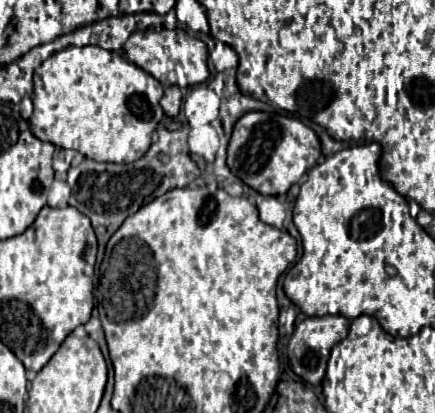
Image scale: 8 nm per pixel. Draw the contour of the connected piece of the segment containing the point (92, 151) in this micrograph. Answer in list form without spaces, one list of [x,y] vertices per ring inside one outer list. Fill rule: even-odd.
[[[96,45],[86,47],[66,47],[50,55],[34,71],[33,114],[30,129],[40,141],[48,141],[62,149],[76,149],[88,159],[110,161],[110,163],[130,163],[142,157],[150,143],[152,133],[164,117],[160,107],[162,85],[146,71],[138,69],[124,57],[106,51]]]

